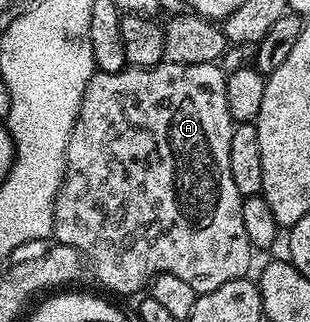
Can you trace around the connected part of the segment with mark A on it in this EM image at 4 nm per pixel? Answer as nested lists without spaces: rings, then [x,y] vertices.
[[[162,61],[157,66],[126,65],[119,72],[97,70],[91,76],[83,92],[81,107],[67,144],[65,153],[65,175],[53,201],[52,237],[80,252],[82,259],[93,265],[97,278],[109,290],[117,294],[137,294],[148,287],[157,274],[179,276],[186,284],[195,288],[197,295],[215,292],[227,284],[227,280],[244,278],[250,273],[249,265],[253,262],[255,251],[247,240],[247,231],[243,228],[242,196],[231,180],[231,132],[235,125],[231,112],[227,108],[227,74],[217,62],[199,64],[175,64]]]

